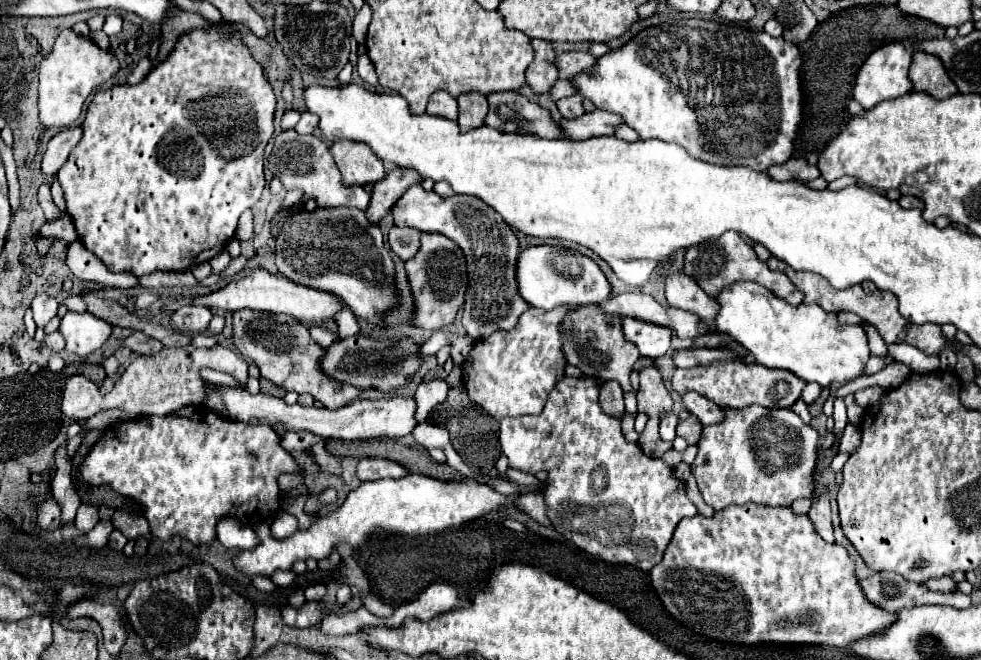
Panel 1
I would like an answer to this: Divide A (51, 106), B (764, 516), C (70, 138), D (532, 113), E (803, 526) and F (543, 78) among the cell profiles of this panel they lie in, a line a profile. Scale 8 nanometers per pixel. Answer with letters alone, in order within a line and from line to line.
A
B E
C
D
F

